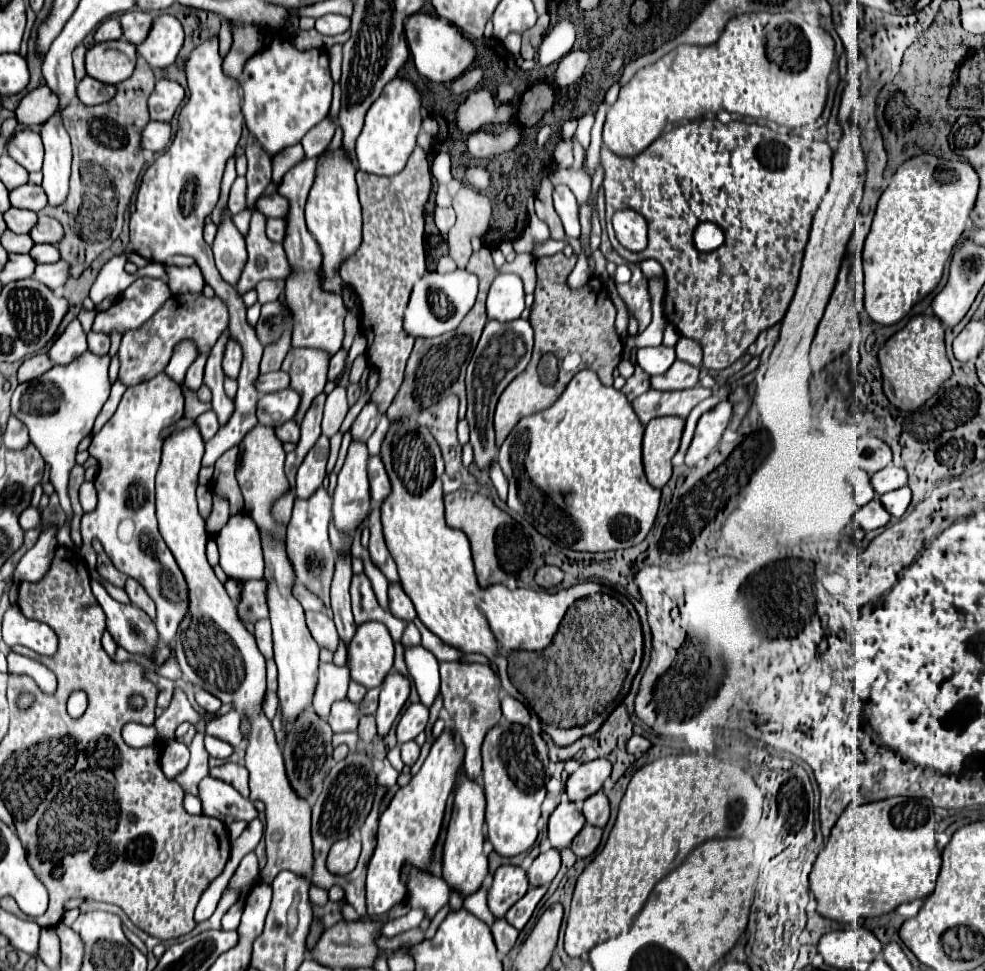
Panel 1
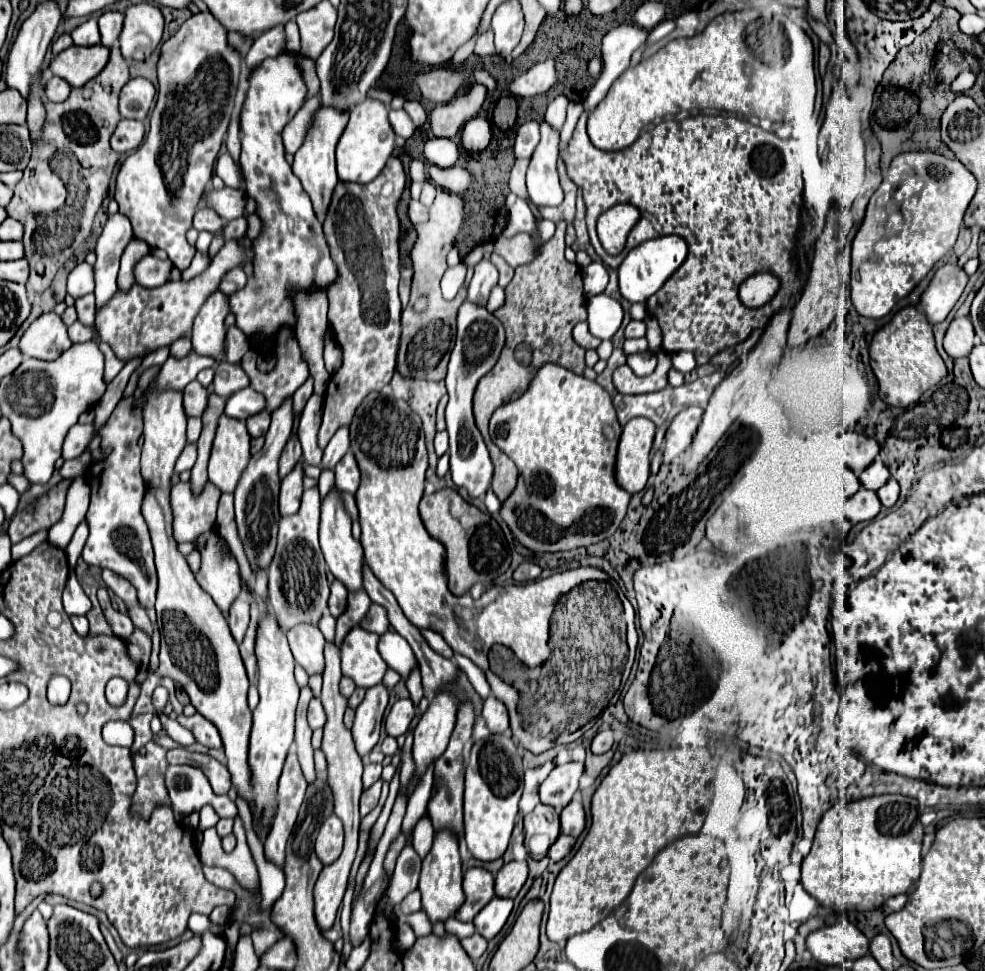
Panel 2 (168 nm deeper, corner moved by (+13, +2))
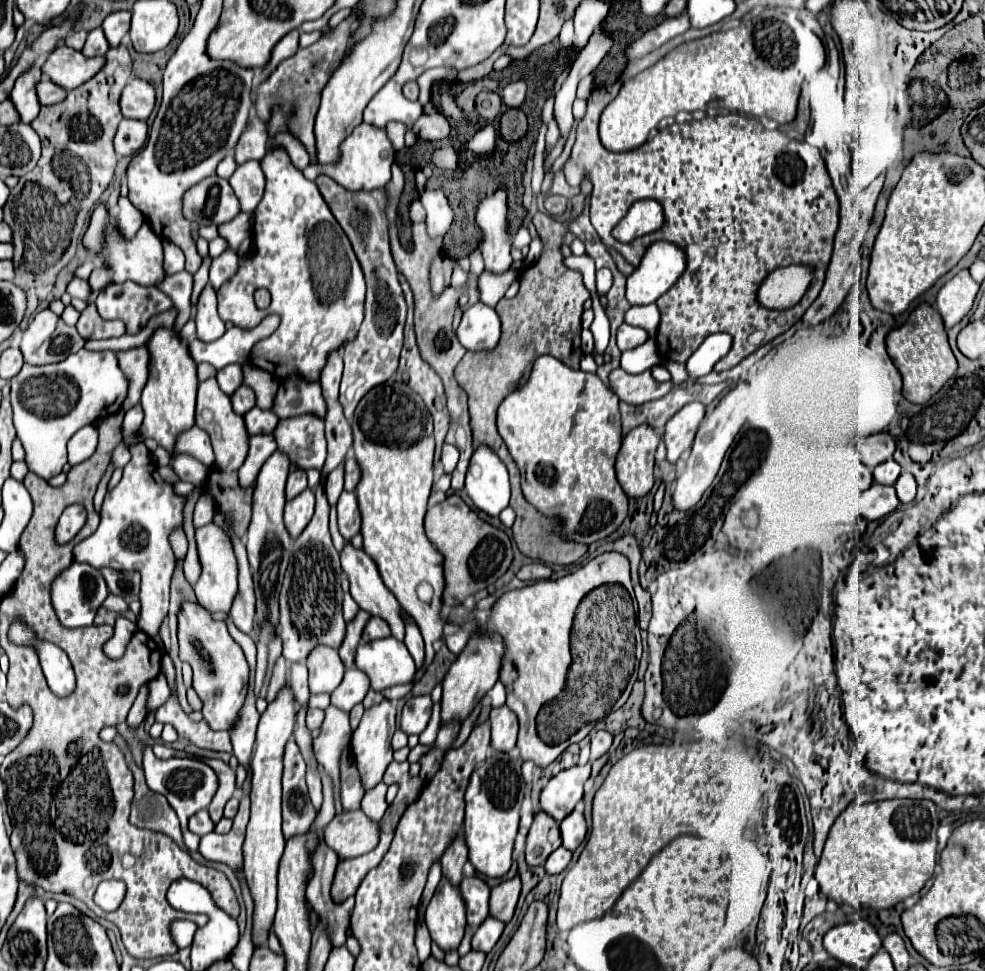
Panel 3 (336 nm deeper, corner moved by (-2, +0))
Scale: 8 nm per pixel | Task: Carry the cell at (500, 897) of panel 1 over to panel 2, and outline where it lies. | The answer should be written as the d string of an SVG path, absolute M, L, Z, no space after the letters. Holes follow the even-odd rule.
M474 867L464 873L462 883L464 883L466 901L458 909L456 919L472 921L476 917L476 913L494 897L494 875L482 867Z

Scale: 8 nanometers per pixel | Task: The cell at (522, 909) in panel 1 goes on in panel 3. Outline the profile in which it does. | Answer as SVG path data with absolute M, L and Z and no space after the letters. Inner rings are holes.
M487 917L487 921L483 921L481 927L473 935L473 941L471 941L473 949L485 951L485 953L491 951L493 945L499 941L503 931L505 931L505 923L503 921L499 921L497 917Z

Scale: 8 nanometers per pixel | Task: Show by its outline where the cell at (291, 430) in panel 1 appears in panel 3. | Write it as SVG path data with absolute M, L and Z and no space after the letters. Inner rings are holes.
M251 409L251 413L245 413L245 425L247 425L247 431L251 435L259 435L259 433L267 433L271 435L275 431L275 427L279 425L279 417L275 417L273 411L269 409Z

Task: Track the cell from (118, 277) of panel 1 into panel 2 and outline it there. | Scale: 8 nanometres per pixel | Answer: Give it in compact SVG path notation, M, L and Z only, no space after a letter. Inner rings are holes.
M78 263L78 265L70 271L70 275L68 275L66 291L68 291L68 295L72 295L74 299L92 293L92 291L94 291L92 265L88 265L88 263Z

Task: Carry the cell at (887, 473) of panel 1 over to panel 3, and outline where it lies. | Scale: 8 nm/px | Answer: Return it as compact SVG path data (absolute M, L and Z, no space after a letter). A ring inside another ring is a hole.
M893 459L885 461L883 465L879 465L879 467L873 469L873 479L879 485L893 485L899 475L901 475L901 467Z

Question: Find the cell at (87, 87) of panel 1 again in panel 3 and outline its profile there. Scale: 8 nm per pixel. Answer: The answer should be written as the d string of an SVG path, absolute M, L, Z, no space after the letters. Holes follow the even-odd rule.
M43 79L43 81L39 83L37 93L39 93L41 105L55 105L55 103L61 103L63 97L67 97L67 91L65 91L63 87L55 85L55 83L49 81L49 79Z

